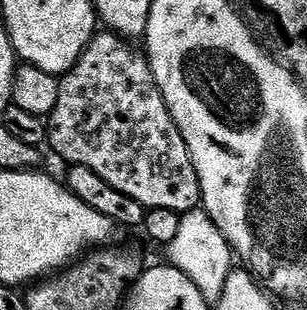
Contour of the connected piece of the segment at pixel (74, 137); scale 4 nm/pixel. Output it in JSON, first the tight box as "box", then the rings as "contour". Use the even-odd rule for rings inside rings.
{"box":[48,31,202,214],"contour":[[[109,31],[99,32],[90,41],[77,64],[69,72],[61,74],[58,82],[60,99],[56,101],[54,112],[48,118],[49,148],[54,148],[66,160],[65,164],[67,166],[79,165],[80,167],[88,167],[92,171],[96,171],[96,175],[100,175],[100,179],[104,179],[104,183],[108,183],[112,187],[116,187],[116,191],[120,191],[124,195],[136,199],[136,203],[145,205],[147,210],[163,209],[164,211],[176,211],[181,214],[192,212],[202,205],[202,191],[200,189],[200,179],[196,175],[196,167],[190,158],[188,143],[184,143],[184,135],[180,135],[180,131],[176,127],[176,123],[164,103],[164,95],[156,83],[154,72],[150,70],[149,60],[141,52],[138,52],[139,54],[134,53],[134,49],[130,45],[133,44],[127,43],[117,33]]]}

